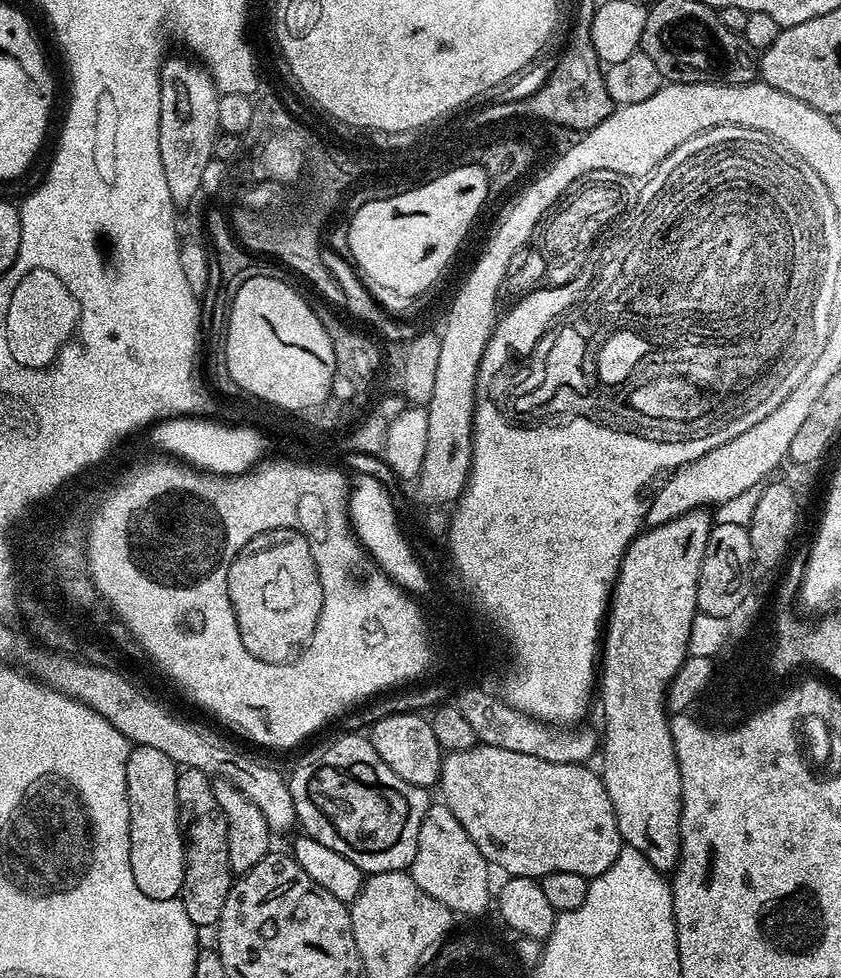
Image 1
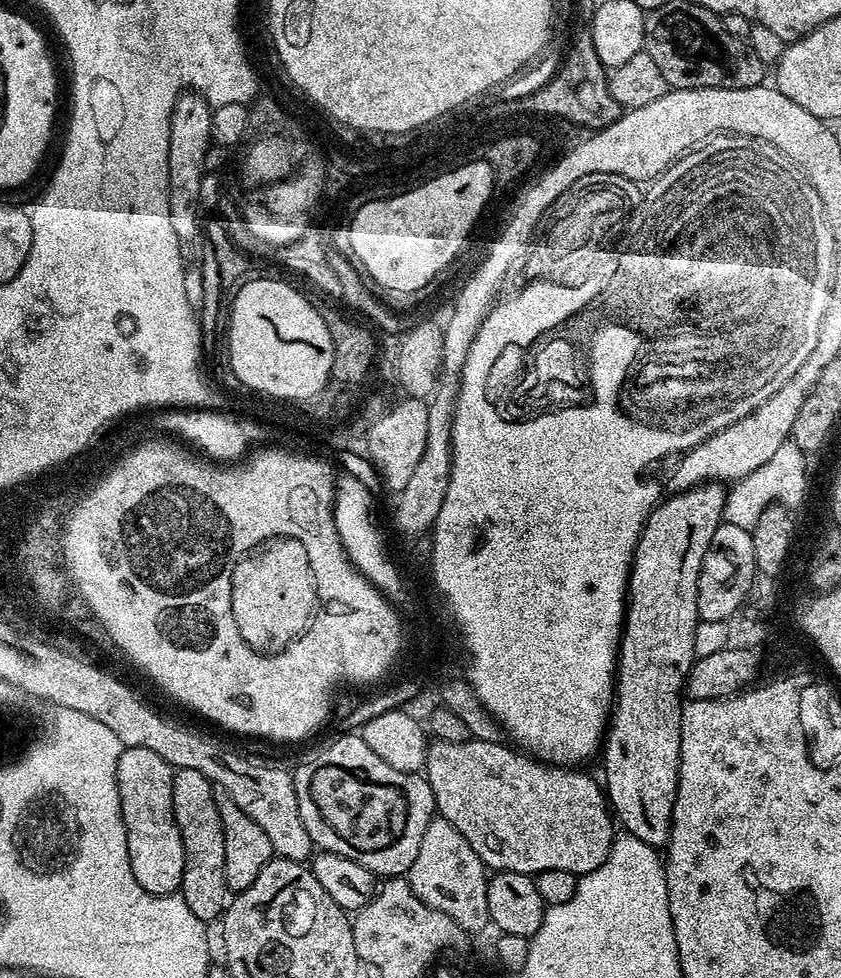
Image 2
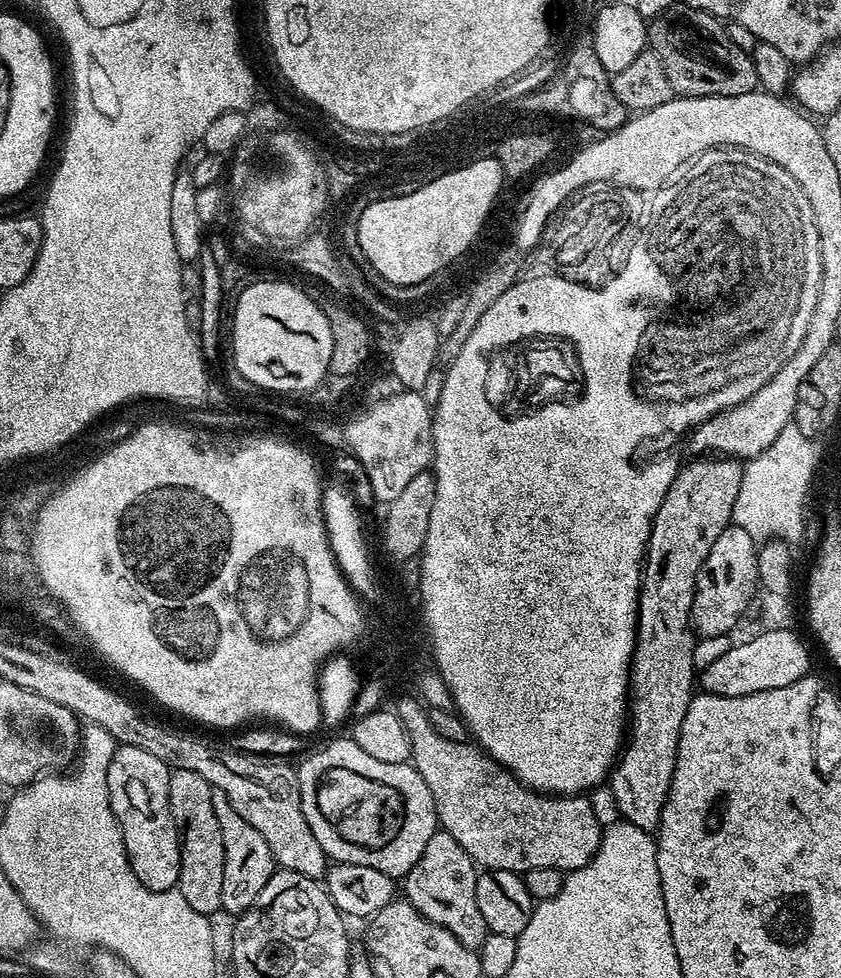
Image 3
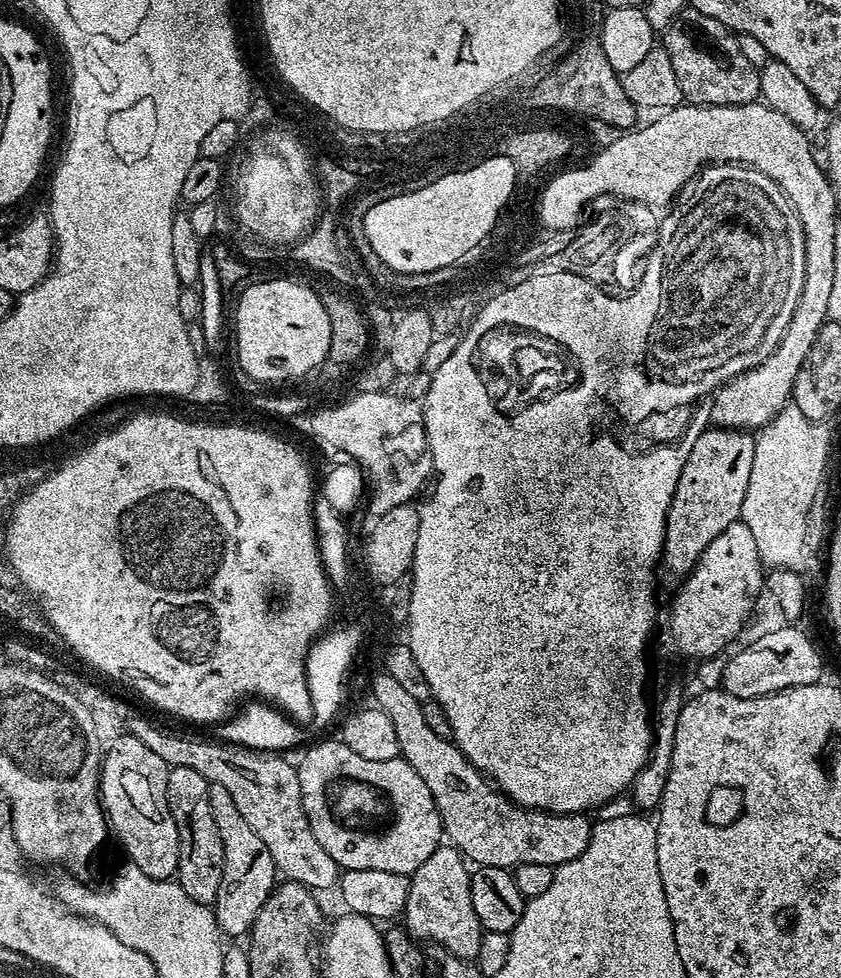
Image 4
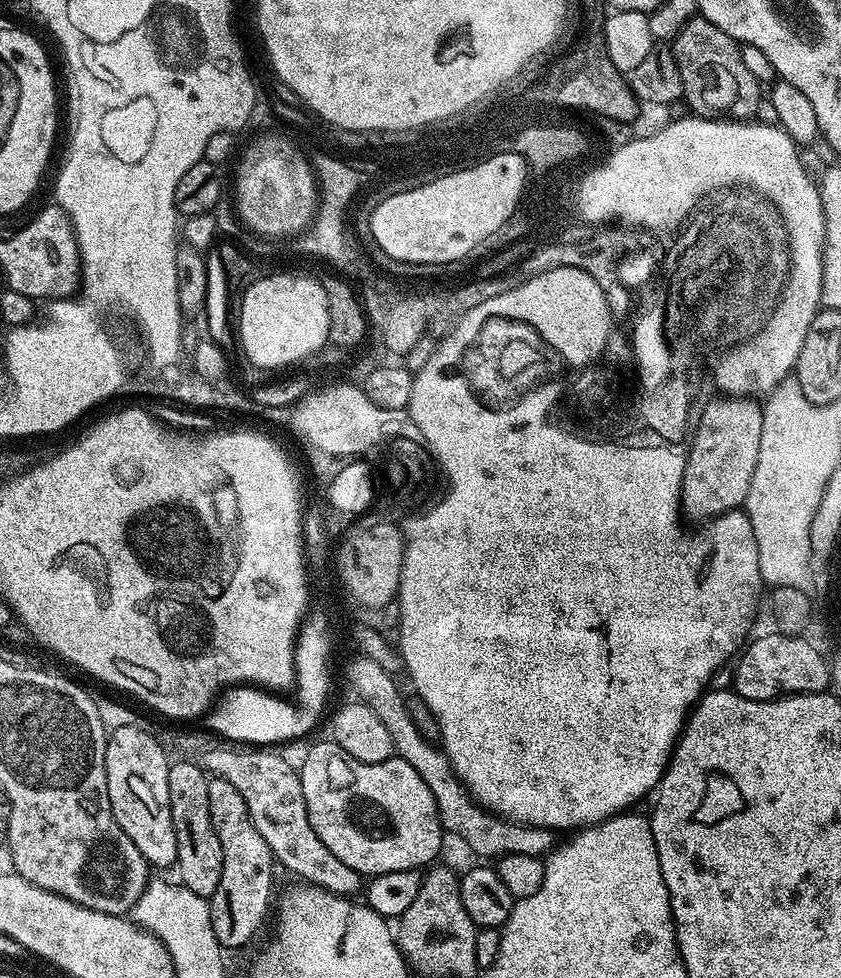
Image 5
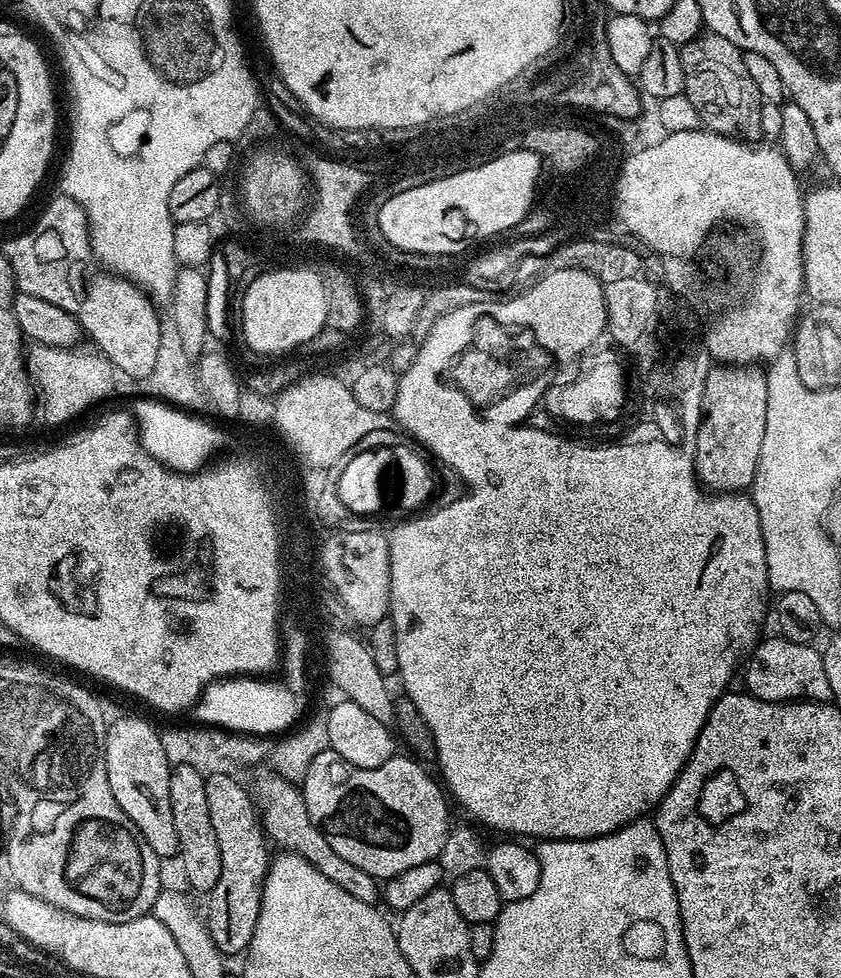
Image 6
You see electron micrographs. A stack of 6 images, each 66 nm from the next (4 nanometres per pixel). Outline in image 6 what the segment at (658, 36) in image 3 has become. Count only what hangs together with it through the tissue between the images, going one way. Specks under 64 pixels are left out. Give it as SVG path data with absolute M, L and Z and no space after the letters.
M709 32L701 33L681 45L680 57L684 80L683 94L697 112L699 123L720 135L731 135L745 142L759 141L763 136L766 104L744 64L744 55L732 42Z

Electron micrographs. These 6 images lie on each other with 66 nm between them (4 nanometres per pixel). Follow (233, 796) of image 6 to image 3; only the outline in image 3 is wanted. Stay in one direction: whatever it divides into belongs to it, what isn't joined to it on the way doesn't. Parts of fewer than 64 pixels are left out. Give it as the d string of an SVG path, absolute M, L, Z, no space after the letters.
M213 788L212 801L218 826L222 830L222 850L226 850L226 866L222 870L222 909L225 913L239 914L255 902L258 894L262 894L262 886L270 882L278 865L262 834L258 834L258 830L254 830L254 826L250 826L250 822L246 822L234 806L230 806L230 798L226 798L222 790Z

